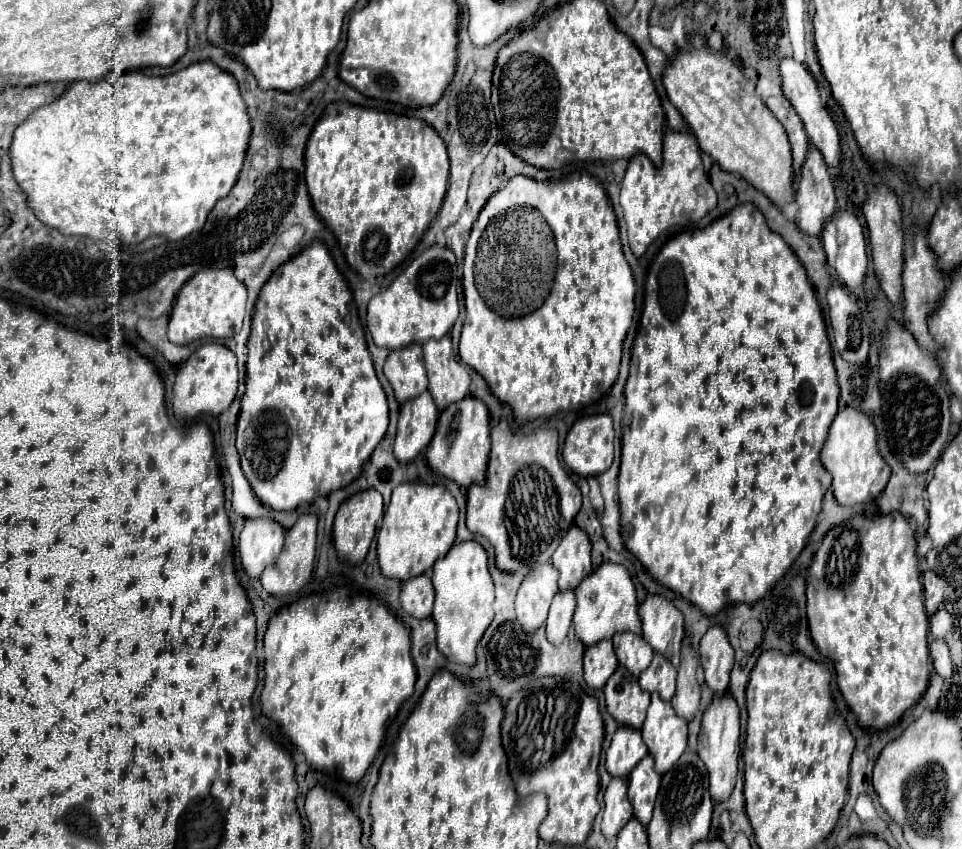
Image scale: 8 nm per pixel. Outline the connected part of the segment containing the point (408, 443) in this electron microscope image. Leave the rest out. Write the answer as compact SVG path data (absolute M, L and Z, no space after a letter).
M428 390L404 402L400 406L398 432L394 442L396 460L400 462L414 460L432 440L436 420L438 420L438 408L436 404L432 404L432 396Z

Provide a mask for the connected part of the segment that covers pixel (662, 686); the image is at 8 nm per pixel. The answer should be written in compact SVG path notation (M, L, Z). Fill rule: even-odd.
M656 652L652 664L638 676L638 682L646 692L658 692L662 700L670 700L676 690L676 668Z

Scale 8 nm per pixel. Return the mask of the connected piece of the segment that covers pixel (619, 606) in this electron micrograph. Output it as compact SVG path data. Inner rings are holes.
M614 562L600 564L592 574L588 574L574 590L578 606L574 612L574 634L584 646L592 646L600 640L612 638L616 632L640 632L640 616L638 616L638 600L636 590L630 580L630 574L624 566Z

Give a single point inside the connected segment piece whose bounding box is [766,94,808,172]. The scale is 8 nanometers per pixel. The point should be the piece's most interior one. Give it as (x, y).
(778, 105)

